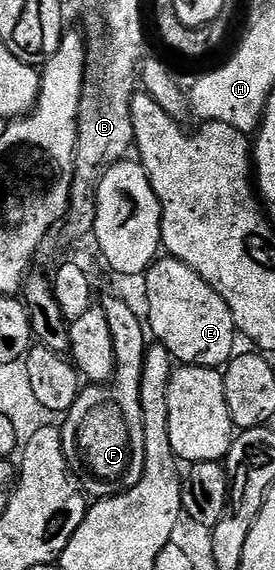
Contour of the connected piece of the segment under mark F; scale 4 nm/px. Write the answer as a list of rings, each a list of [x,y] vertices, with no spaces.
[[[107,297],[101,301],[115,348],[115,375],[109,383],[91,383],[80,392],[73,407],[65,414],[63,450],[80,485],[92,498],[114,497],[132,489],[145,467],[145,435],[141,423],[139,384],[143,360],[149,348],[149,333],[144,322],[127,301]]]

